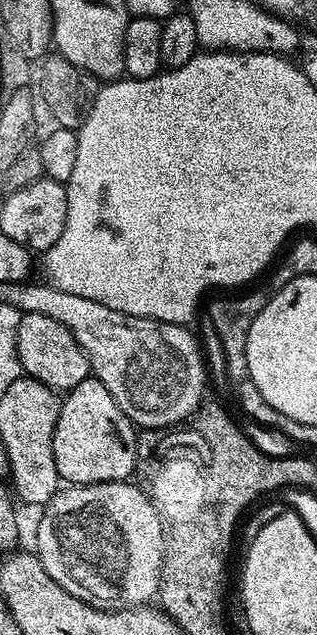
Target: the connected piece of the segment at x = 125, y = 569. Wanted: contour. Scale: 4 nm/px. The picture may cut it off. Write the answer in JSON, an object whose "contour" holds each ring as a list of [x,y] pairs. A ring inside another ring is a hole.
{"contour":[[[115,480],[114,482],[102,482],[101,484],[74,484],[61,487],[60,491],[49,504],[43,505],[40,521],[36,524],[36,545],[34,551],[37,560],[42,562],[46,574],[66,590],[66,594],[74,594],[82,602],[86,602],[95,608],[115,610],[117,608],[135,608],[149,603],[148,600],[160,591],[160,567],[164,561],[164,539],[162,538],[162,522],[150,502],[150,498],[144,493],[143,488],[128,480]]]}

